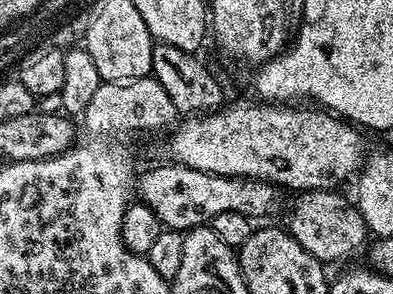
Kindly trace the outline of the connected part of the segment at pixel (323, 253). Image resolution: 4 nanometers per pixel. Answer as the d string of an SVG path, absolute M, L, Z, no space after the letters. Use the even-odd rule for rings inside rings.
M309 189L297 197L300 198L293 203L292 214L286 222L288 234L302 243L302 247L320 262L329 263L328 261L340 261L343 257L352 257L360 248L363 250L369 244L370 234L360 210L349 198L347 201L340 191Z

